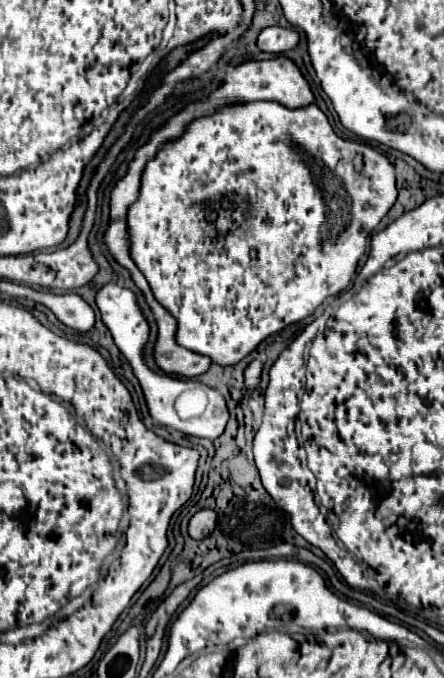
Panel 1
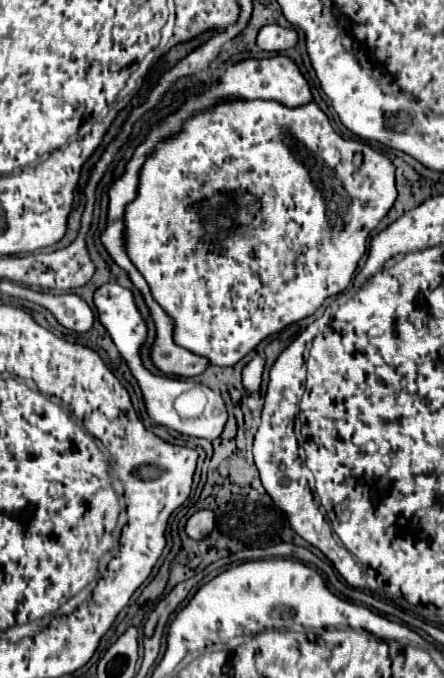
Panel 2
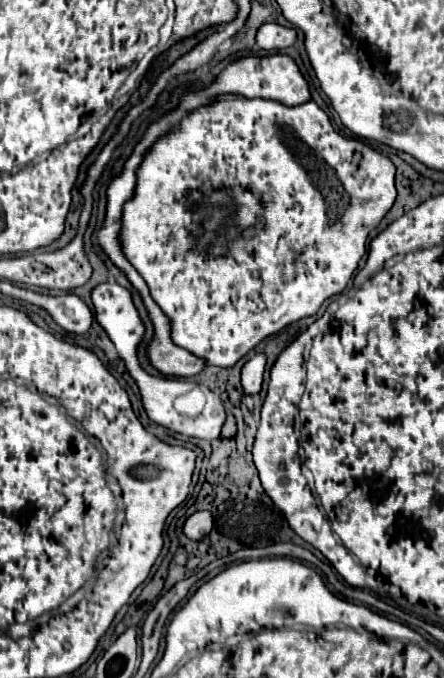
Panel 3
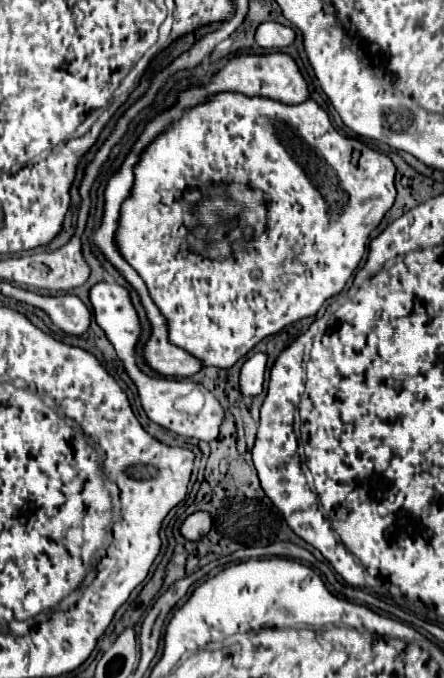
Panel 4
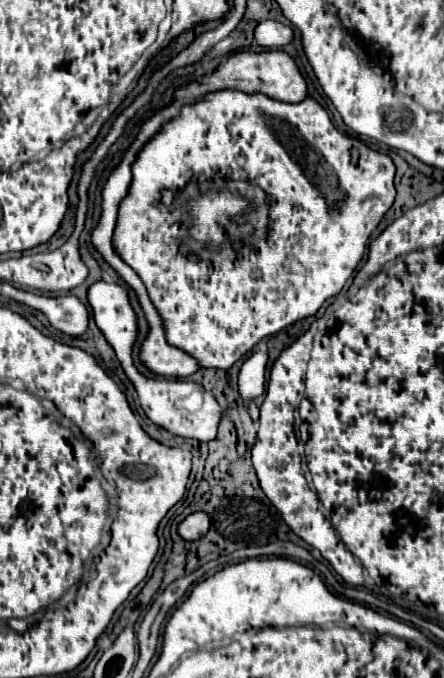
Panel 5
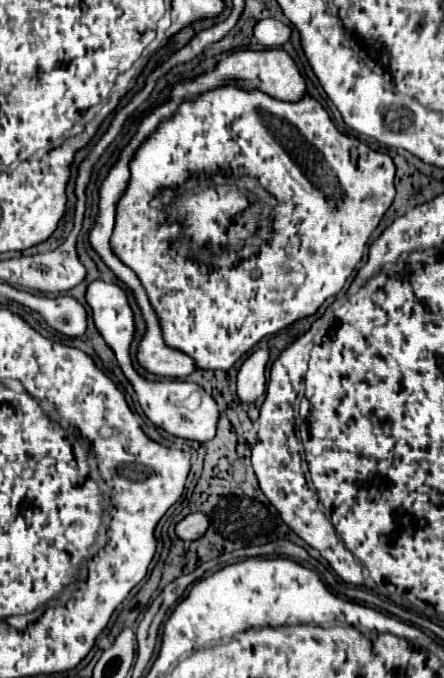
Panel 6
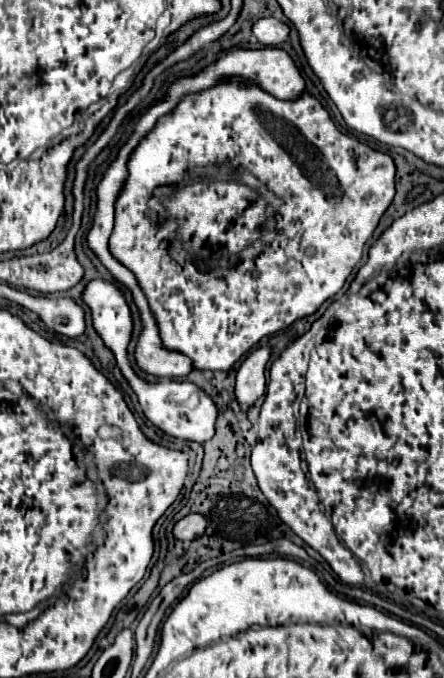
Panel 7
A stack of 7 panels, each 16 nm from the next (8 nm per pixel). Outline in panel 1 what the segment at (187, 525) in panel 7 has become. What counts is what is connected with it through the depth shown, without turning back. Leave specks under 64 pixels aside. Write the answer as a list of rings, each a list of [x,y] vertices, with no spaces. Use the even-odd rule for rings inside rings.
[[[212,508],[200,510],[200,512],[196,512],[194,518],[190,520],[188,534],[190,534],[194,540],[204,540],[204,538],[208,538],[208,536],[214,532],[216,522],[218,522],[218,512],[216,512],[216,510],[212,510]]]

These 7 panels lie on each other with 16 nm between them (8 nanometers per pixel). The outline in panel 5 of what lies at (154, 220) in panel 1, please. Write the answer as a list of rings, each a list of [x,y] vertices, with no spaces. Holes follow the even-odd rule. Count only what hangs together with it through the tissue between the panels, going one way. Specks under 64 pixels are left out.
[[[232,90],[232,92],[214,92],[212,96],[206,96],[204,100],[196,102],[194,106],[184,106],[182,108],[182,116],[172,120],[172,124],[166,124],[162,128],[162,132],[158,132],[144,146],[144,150],[140,152],[136,164],[132,166],[132,174],[134,174],[132,192],[128,192],[128,196],[120,204],[120,216],[118,216],[116,236],[114,236],[114,248],[120,252],[122,260],[126,264],[130,264],[140,274],[140,278],[144,280],[152,302],[156,302],[158,312],[164,316],[164,326],[166,326],[166,332],[168,332],[168,342],[172,346],[176,346],[176,348],[182,348],[190,356],[194,356],[202,368],[222,368],[222,370],[228,370],[244,354],[248,354],[264,336],[276,334],[284,326],[288,326],[288,324],[292,324],[296,320],[302,320],[306,316],[314,316],[318,312],[318,308],[324,304],[324,300],[336,296],[344,288],[346,280],[352,276],[352,272],[356,270],[358,262],[364,256],[366,242],[368,242],[372,230],[380,224],[382,216],[390,210],[390,206],[394,202],[394,196],[396,196],[394,172],[396,172],[394,162],[386,154],[368,148],[357,137],[342,136],[332,126],[326,110],[316,100],[312,100],[312,98],[300,102],[300,104],[284,104],[284,102],[272,100],[268,96],[248,96],[248,94],[242,94],[242,92],[236,92],[236,90]],[[250,174],[254,174],[254,184],[266,184],[266,196],[272,198],[276,206],[272,204],[274,212],[272,212],[272,222],[270,222],[270,234],[260,238],[254,244],[254,254],[240,254],[240,250],[242,250],[242,246],[244,246],[246,241],[246,236],[252,232],[252,228],[242,222],[242,210],[246,208],[246,204],[242,200],[238,200],[232,192],[228,192],[228,188],[218,188],[218,192],[216,190],[200,192],[200,196],[190,200],[190,202],[186,202],[184,208],[181,208],[176,203],[175,198],[185,185],[190,184],[190,182],[196,182],[196,186],[198,186],[198,184],[206,184],[206,182],[216,180],[216,178],[222,178],[222,180],[250,180],[252,178]],[[186,242],[198,242],[198,244],[202,244],[202,250],[194,250],[194,252],[188,252],[188,254],[180,252],[180,244],[186,244]],[[220,242],[230,242],[232,248],[234,248],[232,252],[236,254],[236,260],[232,260],[232,262],[226,260],[222,264],[222,262],[214,262],[210,258],[210,250],[216,244],[220,244]]]

